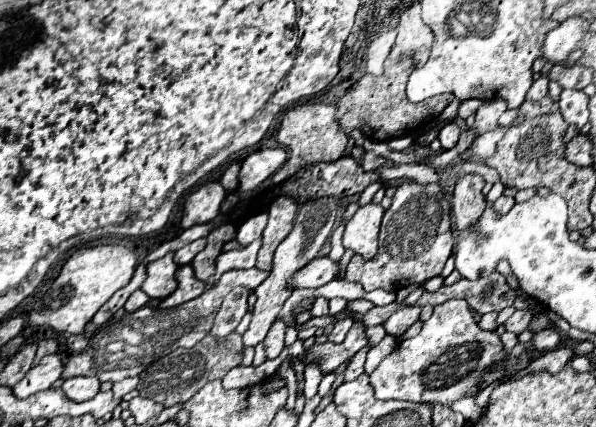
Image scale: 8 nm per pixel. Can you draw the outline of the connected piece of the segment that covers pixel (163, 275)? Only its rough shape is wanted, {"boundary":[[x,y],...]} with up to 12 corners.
{"boundary":[[170,252],[146,266],[142,290],[166,298],[178,286]]}

